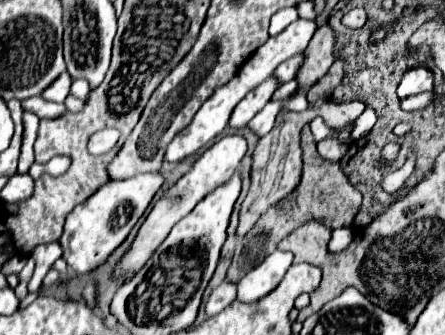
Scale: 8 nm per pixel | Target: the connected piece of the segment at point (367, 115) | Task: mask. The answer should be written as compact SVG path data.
M366 108L366 110L356 118L356 122L354 122L354 132L352 132L354 140L366 136L366 134L372 130L372 126L376 124L376 121L376 112L372 110L372 108Z

